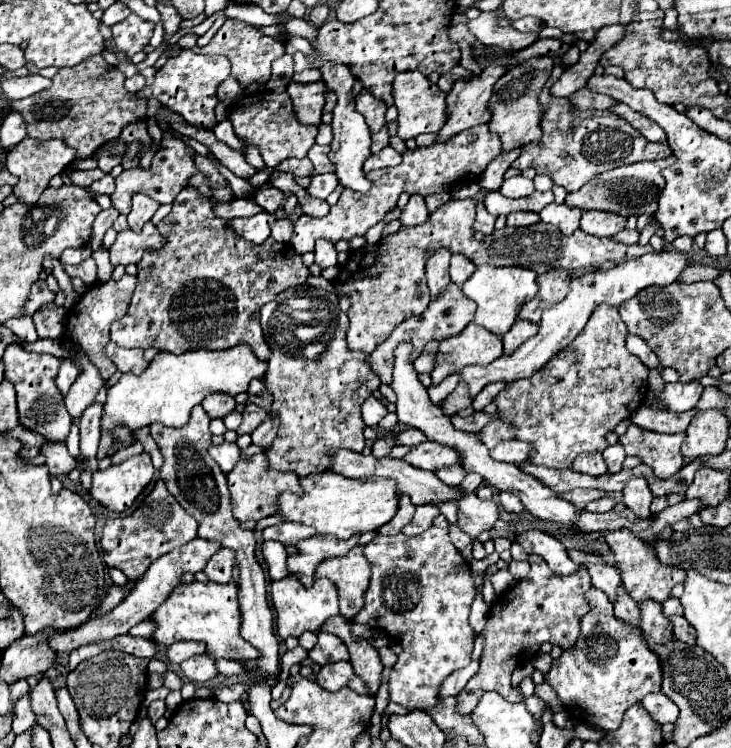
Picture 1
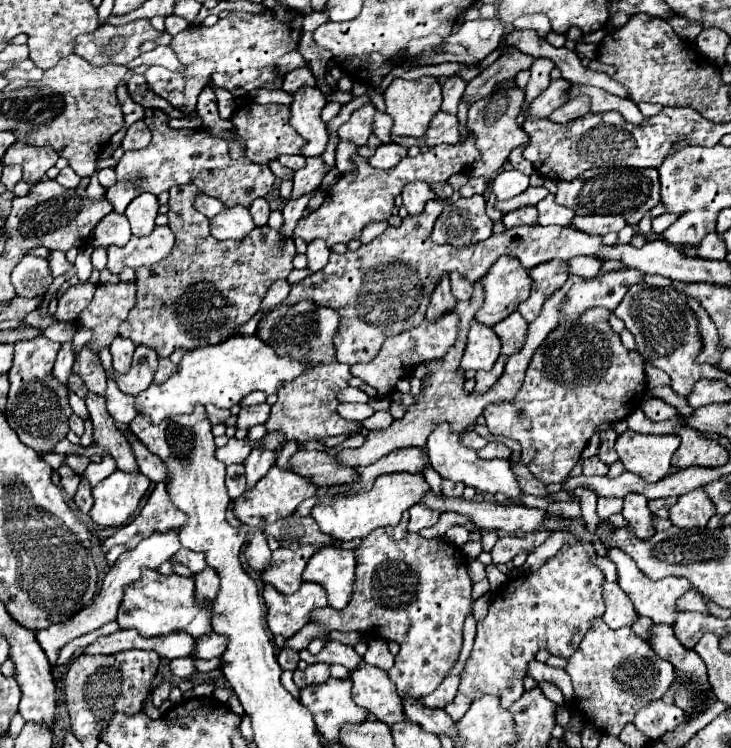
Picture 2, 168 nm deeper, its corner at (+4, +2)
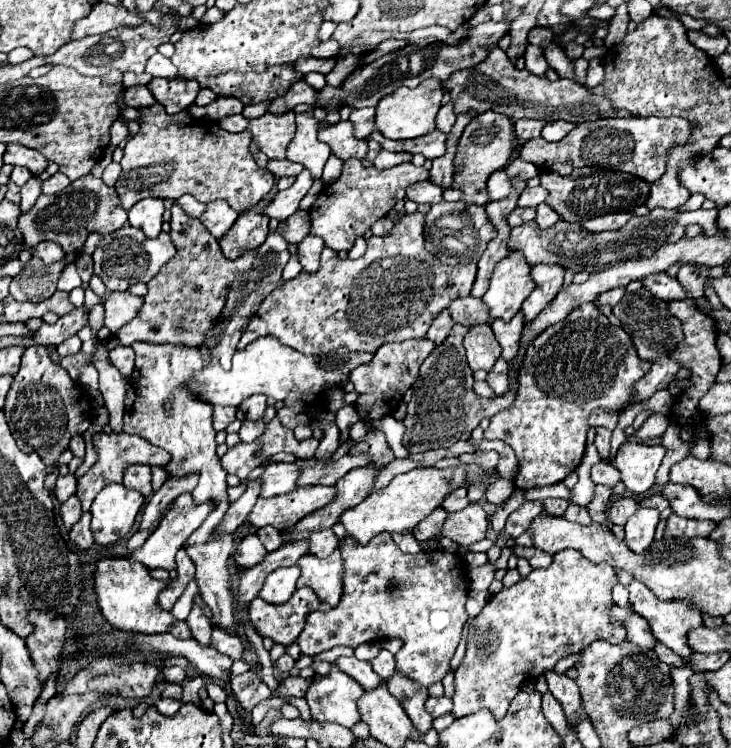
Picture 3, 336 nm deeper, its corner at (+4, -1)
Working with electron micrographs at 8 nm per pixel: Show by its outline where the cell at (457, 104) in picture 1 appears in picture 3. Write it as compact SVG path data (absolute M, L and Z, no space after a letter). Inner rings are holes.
M434 130L430 134L424 134L420 138L410 138L410 140L388 140L380 132L372 132L366 140L376 140L384 150L390 152L410 152L410 154L422 154L426 160L434 160L446 152L446 134L440 130Z

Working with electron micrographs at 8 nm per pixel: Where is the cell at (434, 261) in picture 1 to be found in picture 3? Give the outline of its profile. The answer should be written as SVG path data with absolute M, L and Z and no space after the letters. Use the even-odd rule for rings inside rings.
M444 310L444 312L432 322L426 338L432 340L436 346L440 346L440 344L448 338L448 334L450 334L450 330L452 330L452 324L454 324L454 322L452 322L452 318L450 318L450 312Z

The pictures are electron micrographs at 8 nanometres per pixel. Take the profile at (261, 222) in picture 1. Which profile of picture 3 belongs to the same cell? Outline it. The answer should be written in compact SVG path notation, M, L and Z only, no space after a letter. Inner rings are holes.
M214 200L206 204L206 210L198 220L206 226L206 230L210 230L212 236L220 238L224 236L224 232L228 232L228 228L232 228L236 218L238 218L238 212L232 210L224 200Z

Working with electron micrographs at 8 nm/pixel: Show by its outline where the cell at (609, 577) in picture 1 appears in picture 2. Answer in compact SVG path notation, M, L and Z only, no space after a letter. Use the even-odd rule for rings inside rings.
M606 581L602 585L602 595L604 595L604 603L606 603L606 611L604 611L602 619L606 621L606 625L612 629L632 625L632 617L636 617L636 611L634 611L634 605L630 603L630 599L620 589L620 585L616 581L614 583Z

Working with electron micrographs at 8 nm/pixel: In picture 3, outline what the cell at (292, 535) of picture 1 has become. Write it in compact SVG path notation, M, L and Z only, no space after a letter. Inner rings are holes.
M332 528L324 530L324 532L316 532L308 540L310 540L310 554L316 554L318 558L330 556L338 546L338 538L332 532Z

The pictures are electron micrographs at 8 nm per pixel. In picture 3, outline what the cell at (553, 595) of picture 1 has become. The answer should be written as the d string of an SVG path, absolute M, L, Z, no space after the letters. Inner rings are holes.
M562 550L554 554L554 560L548 568L532 570L526 578L510 588L502 588L494 594L482 612L468 622L470 634L466 638L466 656L458 670L454 672L454 710L456 718L478 712L480 708L488 708L496 720L500 720L512 698L520 692L520 684L526 680L536 680L540 674L554 670L560 658L576 654L584 650L588 644L596 640L606 640L610 644L620 644L626 640L626 628L620 622L612 622L610 608L614 606L612 588L618 582L614 568L608 564L592 564L578 550ZM484 634L490 634L492 640L484 642ZM490 650L490 652L486 652Z

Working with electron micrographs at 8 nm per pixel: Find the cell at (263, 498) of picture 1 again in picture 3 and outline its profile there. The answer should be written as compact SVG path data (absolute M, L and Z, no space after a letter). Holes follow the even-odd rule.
M332 486L296 488L284 496L260 498L248 520L256 528L274 526L276 530L286 530L292 528L304 516L312 514L314 510L324 508L334 498L336 498L336 488Z

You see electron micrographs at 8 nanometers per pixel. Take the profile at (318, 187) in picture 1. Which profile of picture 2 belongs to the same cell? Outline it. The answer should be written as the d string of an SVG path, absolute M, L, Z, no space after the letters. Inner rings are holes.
M314 191L304 193L304 195L300 195L298 199L290 199L290 201L286 203L286 207L284 207L284 211L282 211L282 215L284 215L282 235L284 235L284 237L290 237L290 235L292 235L292 229L296 227L296 221L298 221L298 219L302 217L302 213L306 211L308 201L312 199L312 195L314 195Z

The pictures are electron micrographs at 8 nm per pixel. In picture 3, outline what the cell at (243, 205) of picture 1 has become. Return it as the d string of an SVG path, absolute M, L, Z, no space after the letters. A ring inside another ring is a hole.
M182 196L182 198L178 198L176 200L176 204L178 206L182 206L182 210L184 210L184 214L188 214L188 216L194 216L194 218L198 218L202 212L204 212L204 204L202 202L198 202L194 196Z

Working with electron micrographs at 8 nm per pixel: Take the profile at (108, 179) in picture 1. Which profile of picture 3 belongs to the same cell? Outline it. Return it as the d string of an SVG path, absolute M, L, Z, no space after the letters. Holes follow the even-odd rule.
M110 162L110 164L106 166L104 174L102 174L102 180L104 180L108 186L114 186L114 184L116 184L116 180L118 180L118 176L120 176L120 172L122 172L120 164L116 164L116 162Z

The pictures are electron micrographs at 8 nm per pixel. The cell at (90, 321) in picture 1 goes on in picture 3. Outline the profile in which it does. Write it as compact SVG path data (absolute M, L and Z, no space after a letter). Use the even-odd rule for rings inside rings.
M112 292L106 298L106 320L104 326L110 328L110 332L116 332L122 328L122 324L128 324L140 310L142 298L132 296L130 292Z

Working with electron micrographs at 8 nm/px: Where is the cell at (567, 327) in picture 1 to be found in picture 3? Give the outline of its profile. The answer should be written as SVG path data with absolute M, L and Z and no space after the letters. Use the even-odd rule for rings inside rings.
M612 288L612 290L604 292L604 294L600 294L600 296L598 296L598 300L596 300L596 304L598 304L598 306L604 306L604 304L616 306L616 302L620 302L620 300L622 300L624 292L626 292L624 288Z

